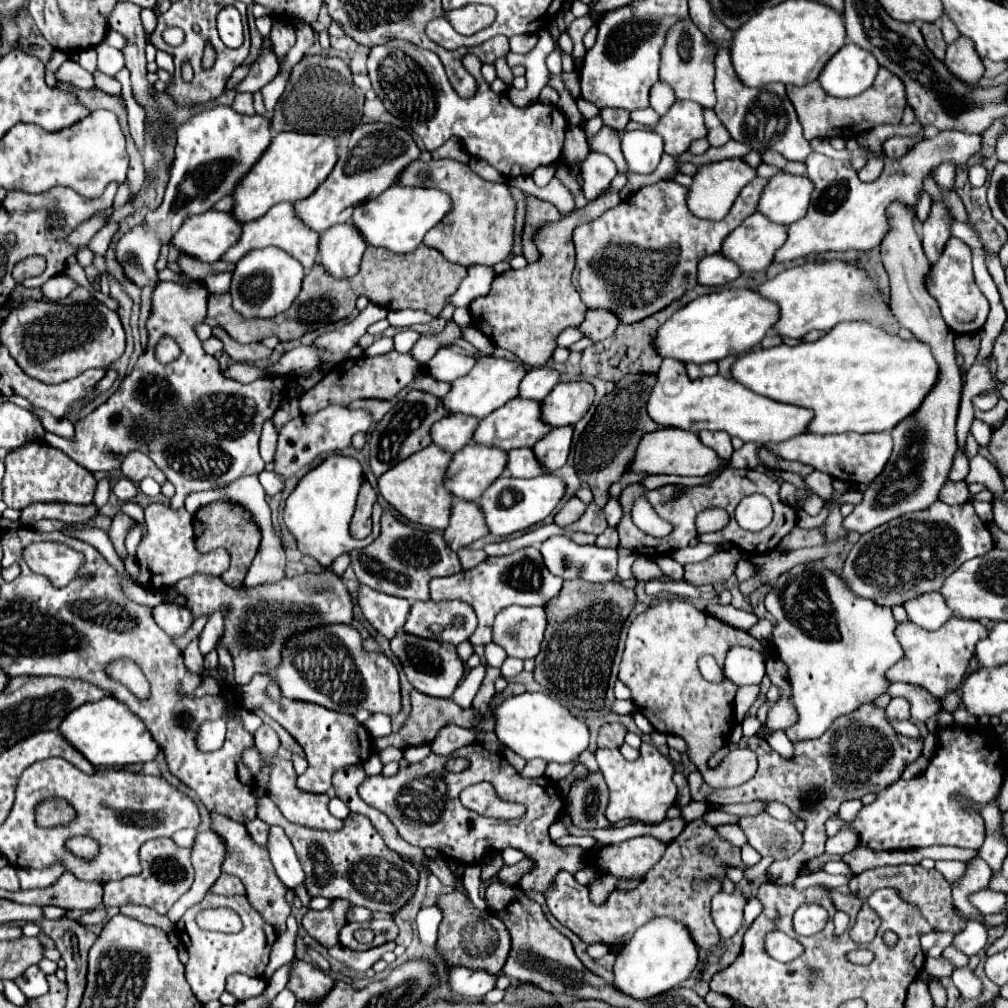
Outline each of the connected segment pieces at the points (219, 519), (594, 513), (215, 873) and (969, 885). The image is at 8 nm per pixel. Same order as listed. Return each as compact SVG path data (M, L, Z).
M213 502L213 504L207 504L207 506L199 508L199 512L195 512L193 528L195 528L195 548L197 548L199 554L207 554L207 552L217 550L217 548L225 548L229 552L231 566L223 574L223 582L233 586L233 588L241 588L243 580L245 580L245 574L251 566L251 560L257 554L259 540L261 540L259 526L255 526L251 514L245 508L235 506L235 504Z
M589 504L587 510L585 510L585 514L583 514L577 522L569 524L569 526L565 526L565 528L561 528L561 526L557 526L557 524L549 524L549 526L545 526L545 530L547 530L547 538L551 538L551 536L555 536L555 534L559 534L559 536L561 536L561 534L563 534L563 536L571 536L573 532L601 534L605 528L607 528L605 516L603 516L601 508L597 508L595 504Z
M199 832L195 836L195 842L191 846L191 860L195 868L195 884L192 884L190 890L185 893L167 912L169 920L175 924L183 912L201 902L201 898L207 894L207 890L213 886L213 882L221 874L221 862L225 858L225 846L217 838L217 834L209 832Z
M977 856L977 860L973 864L967 864L967 874L965 878L961 880L959 886L953 886L953 900L955 900L955 906L969 918L969 920L975 920L979 922L987 932L989 930L995 930L997 926L991 926L987 922L983 921L983 914L971 904L969 896L979 892L979 890L985 890L989 886L989 880L991 880L991 868Z

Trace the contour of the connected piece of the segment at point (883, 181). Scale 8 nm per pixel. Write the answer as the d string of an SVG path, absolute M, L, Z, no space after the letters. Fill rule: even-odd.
M957 130L939 132L935 138L919 142L905 158L901 160L884 160L883 174L875 182L861 182L857 172L853 170L849 160L831 160L823 154L813 152L807 164L807 178L813 182L813 194L809 202L809 210L803 218L793 222L787 230L787 242L775 252L773 262L785 264L797 258L805 258L809 254L821 254L827 250L845 252L845 250L873 250L879 246L881 238L887 232L885 208L893 200L901 200L909 206L917 204L919 192L923 190L923 178L931 174L935 166L945 160L955 164L967 162L981 148L981 136Z

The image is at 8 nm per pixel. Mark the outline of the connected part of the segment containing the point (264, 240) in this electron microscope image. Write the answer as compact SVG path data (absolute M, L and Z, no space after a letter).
M281 202L281 204L275 204L265 216L253 220L253 222L247 222L243 224L243 232L241 232L241 238L223 254L223 262L239 262L249 250L255 250L255 248L265 248L265 246L277 246L281 250L285 250L287 254L291 254L295 260L299 260L305 268L311 268L315 262L317 262L317 244L319 244L319 234L309 230L307 226L303 226L297 218L295 218L295 212L293 212L293 204L289 202Z

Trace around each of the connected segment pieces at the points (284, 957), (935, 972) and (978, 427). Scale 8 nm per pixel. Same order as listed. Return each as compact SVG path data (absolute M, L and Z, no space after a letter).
M289 916L286 920L287 932L281 934L277 938L277 942L273 944L273 950L271 950L271 958L269 958L269 964L263 972L263 978L271 978L273 972L281 966L285 966L293 954L295 954L295 938L297 938L297 920L295 916Z
M927 958L925 960L925 968L923 968L929 976L935 976L935 978L947 978L951 976L953 972L953 966L949 962L945 962L943 958Z
M973 418L969 432L975 436L975 440L979 442L979 446L987 446L989 434L991 434L991 426L989 426L987 422L983 422L983 420L979 420L979 418Z

